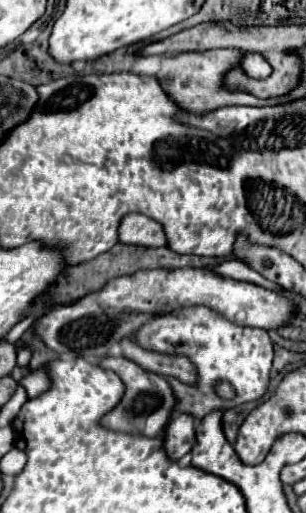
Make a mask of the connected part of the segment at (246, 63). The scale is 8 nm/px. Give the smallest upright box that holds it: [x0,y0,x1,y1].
[242,54,270,80]

